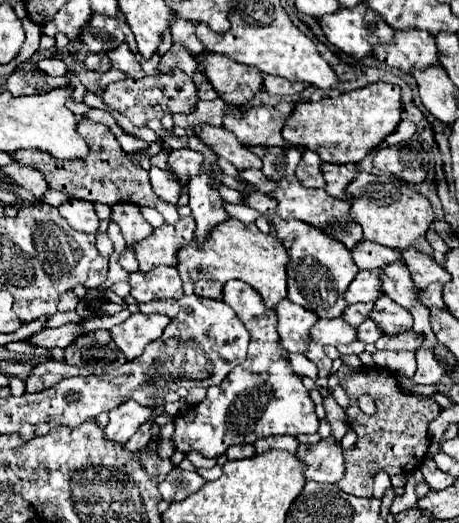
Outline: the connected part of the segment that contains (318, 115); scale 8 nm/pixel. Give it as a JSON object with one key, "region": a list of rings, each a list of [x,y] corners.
{"region":[[[370,83],[364,89],[342,93],[338,97],[326,97],[318,103],[298,103],[292,115],[286,119],[282,137],[290,145],[312,149],[326,163],[360,163],[374,147],[378,147],[400,123],[402,93],[398,85]]]}

